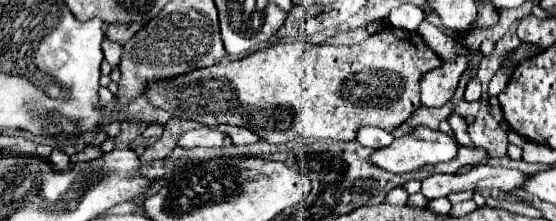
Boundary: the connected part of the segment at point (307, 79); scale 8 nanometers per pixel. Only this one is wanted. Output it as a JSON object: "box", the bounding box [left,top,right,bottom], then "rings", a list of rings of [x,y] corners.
{"box":[145,27,439,145],"rings":[[[387,27],[383,33],[375,33],[367,37],[367,41],[353,47],[311,45],[303,41],[269,45],[239,61],[221,61],[219,65],[173,77],[171,81],[151,83],[145,95],[151,105],[169,111],[173,117],[177,115],[183,119],[201,121],[209,127],[217,127],[221,123],[239,125],[271,145],[283,145],[299,137],[353,141],[357,129],[365,125],[381,127],[389,133],[401,127],[421,107],[421,75],[439,65],[439,55],[427,47],[419,33]]]}

